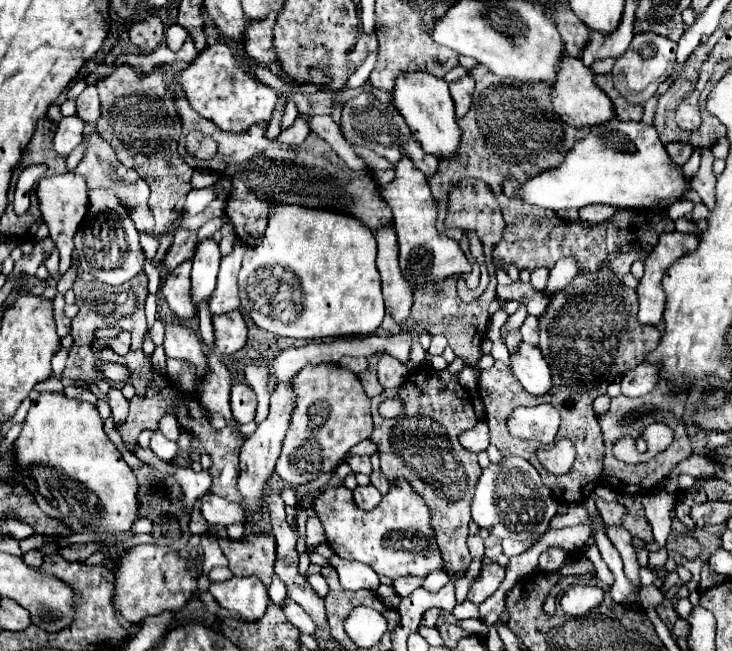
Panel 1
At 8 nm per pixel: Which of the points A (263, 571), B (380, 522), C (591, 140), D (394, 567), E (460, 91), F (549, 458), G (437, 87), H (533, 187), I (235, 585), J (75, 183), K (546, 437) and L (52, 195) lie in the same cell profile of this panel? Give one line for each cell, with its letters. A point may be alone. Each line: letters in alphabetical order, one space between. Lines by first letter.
A
B D
C H
E
F
G
I
J L
K

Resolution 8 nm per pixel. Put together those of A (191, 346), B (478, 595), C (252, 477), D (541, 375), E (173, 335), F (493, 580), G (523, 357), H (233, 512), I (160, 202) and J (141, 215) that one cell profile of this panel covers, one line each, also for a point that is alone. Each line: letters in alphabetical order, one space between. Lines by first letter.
A E
B F
C
D G
H
I
J

